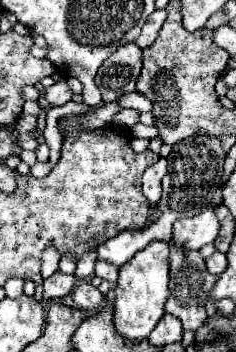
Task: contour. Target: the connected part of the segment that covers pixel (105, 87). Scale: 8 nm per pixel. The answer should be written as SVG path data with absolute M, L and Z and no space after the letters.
M135 42L119 46L111 58L101 64L95 84L101 90L103 102L117 100L127 92L135 92L135 82L141 72L141 48Z

